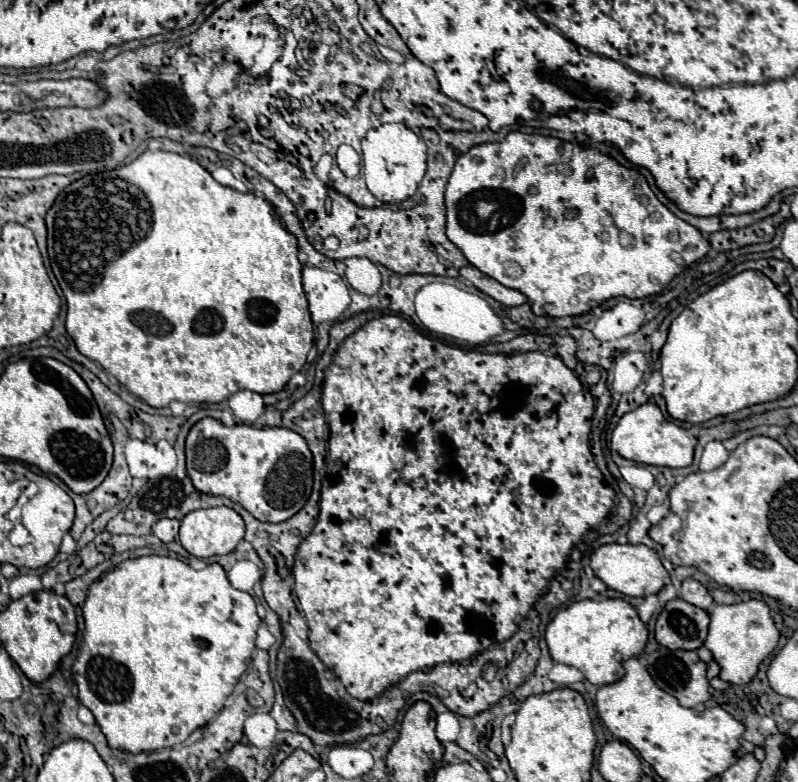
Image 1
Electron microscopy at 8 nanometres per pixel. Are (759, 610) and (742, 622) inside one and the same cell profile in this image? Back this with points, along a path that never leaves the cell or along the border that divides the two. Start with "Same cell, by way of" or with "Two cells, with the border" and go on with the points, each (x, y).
Same cell, by way of (750, 617)

